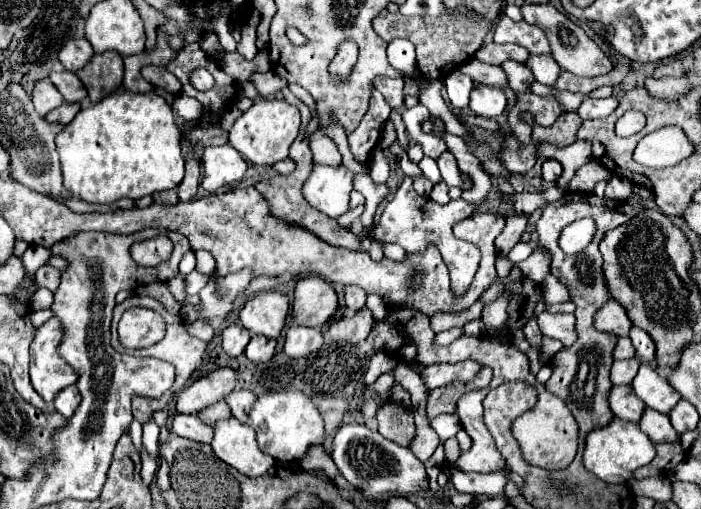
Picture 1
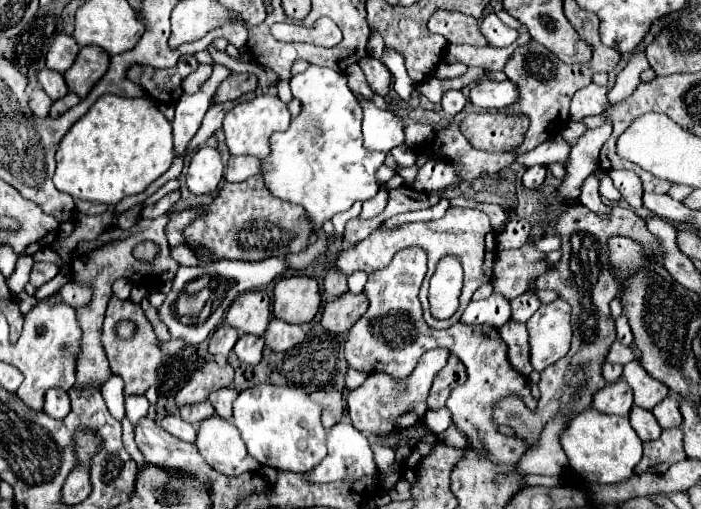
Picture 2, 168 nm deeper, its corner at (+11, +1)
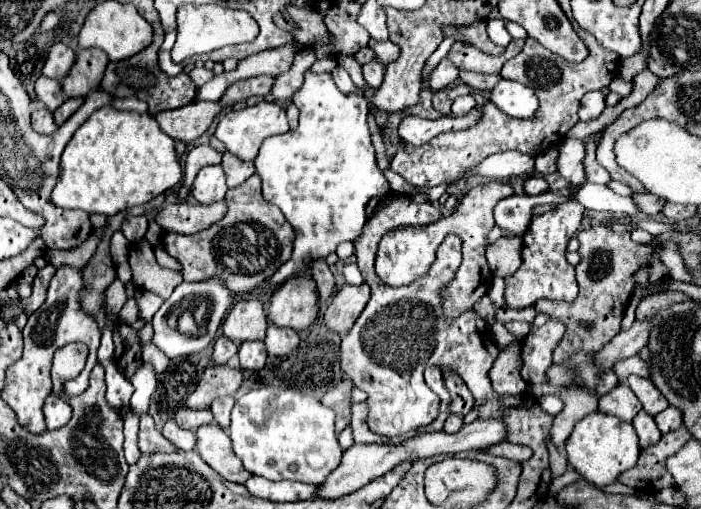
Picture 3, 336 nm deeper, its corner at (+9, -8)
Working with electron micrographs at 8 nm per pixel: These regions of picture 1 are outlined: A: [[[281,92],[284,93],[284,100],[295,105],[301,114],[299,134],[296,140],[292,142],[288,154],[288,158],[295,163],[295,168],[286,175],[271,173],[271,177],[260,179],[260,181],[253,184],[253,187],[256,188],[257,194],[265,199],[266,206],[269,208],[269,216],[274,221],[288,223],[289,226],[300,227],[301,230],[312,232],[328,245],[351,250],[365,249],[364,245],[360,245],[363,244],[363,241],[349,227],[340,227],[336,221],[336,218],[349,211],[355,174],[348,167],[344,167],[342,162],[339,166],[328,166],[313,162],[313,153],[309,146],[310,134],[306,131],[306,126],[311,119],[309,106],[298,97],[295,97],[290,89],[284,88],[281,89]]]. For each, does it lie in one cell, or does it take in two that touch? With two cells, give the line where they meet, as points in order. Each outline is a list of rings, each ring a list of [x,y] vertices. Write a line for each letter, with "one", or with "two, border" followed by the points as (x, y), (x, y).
A: two, border (313, 162), (307, 176), (300, 185), (300, 193), (311, 206), (335, 218)

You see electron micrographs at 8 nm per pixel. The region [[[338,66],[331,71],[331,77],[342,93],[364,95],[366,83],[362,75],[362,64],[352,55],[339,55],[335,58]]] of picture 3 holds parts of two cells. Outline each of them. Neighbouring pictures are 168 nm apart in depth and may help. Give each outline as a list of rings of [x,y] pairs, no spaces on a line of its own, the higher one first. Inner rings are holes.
[[[339,55],[335,60],[336,63],[338,63],[338,66],[347,70],[347,73],[349,73],[349,76],[353,80],[353,83],[355,83],[356,87],[360,87],[361,90],[366,89],[366,83],[362,75],[362,64],[359,64],[357,60],[354,59],[354,56]]]
[[[336,66],[335,69],[331,71],[330,75],[333,78],[335,85],[337,85],[338,89],[340,89],[342,93],[364,95],[364,91],[361,90],[360,87],[355,86],[349,73],[347,73],[347,70],[343,69],[343,67]]]

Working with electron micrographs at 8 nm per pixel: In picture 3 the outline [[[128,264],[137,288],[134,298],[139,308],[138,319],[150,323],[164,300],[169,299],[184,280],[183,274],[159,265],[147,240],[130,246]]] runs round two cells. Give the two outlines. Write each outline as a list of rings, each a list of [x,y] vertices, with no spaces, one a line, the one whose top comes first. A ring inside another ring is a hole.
[[[147,240],[130,246],[128,264],[136,288],[154,293],[164,300],[169,299],[184,280],[180,270],[167,269],[157,263],[152,245]]]
[[[142,289],[136,290],[134,298],[137,303],[137,308],[139,308],[138,319],[145,321],[145,324],[152,322],[155,313],[159,311],[161,304],[164,302],[164,299],[161,299],[161,297]]]

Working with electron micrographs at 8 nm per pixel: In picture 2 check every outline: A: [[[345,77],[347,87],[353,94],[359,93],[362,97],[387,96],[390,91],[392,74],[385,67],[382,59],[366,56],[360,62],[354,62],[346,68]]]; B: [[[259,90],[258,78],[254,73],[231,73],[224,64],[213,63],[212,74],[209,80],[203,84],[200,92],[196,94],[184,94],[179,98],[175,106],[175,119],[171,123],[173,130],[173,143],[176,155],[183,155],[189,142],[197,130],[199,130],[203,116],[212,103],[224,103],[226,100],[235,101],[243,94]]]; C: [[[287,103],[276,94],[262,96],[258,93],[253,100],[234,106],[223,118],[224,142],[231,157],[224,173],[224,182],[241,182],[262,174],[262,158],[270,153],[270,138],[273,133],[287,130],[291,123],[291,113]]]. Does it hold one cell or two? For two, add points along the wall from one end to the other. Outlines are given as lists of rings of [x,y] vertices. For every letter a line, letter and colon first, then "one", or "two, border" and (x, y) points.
A: two, border (358, 63), (368, 87), (374, 94)
B: two, border (231, 74), (216, 88), (212, 97), (213, 102)
C: two, border (231, 157), (234, 155), (252, 155), (261, 159)

